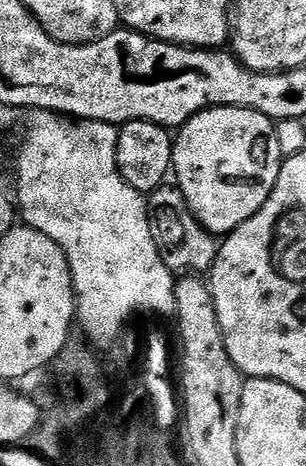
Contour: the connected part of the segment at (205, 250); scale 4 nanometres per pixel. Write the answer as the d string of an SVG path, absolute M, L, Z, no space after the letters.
M161 187L147 194L148 218L150 231L154 235L154 247L158 247L158 255L162 255L162 263L176 275L204 275L216 262L218 241L209 233L200 220L193 215L186 199L179 188Z

